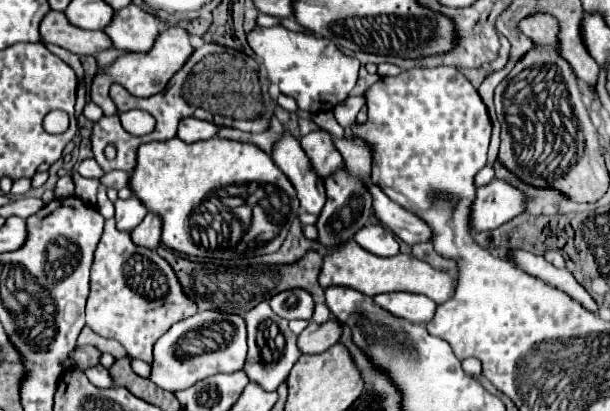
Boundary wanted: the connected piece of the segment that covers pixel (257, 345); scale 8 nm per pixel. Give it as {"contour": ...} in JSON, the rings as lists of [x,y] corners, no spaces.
{"contour":[[[263,300],[253,310],[249,310],[245,314],[245,322],[247,322],[249,354],[247,354],[247,362],[245,362],[243,370],[247,372],[249,380],[259,382],[265,390],[277,390],[277,386],[287,378],[293,364],[301,356],[301,350],[297,346],[297,334],[293,334],[289,330],[289,320],[277,316],[271,310],[267,300]]]}

